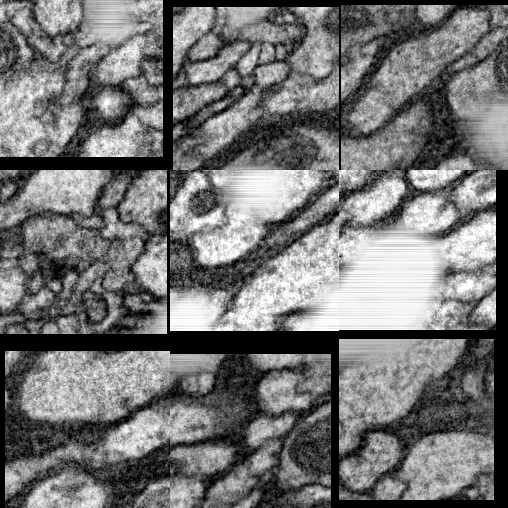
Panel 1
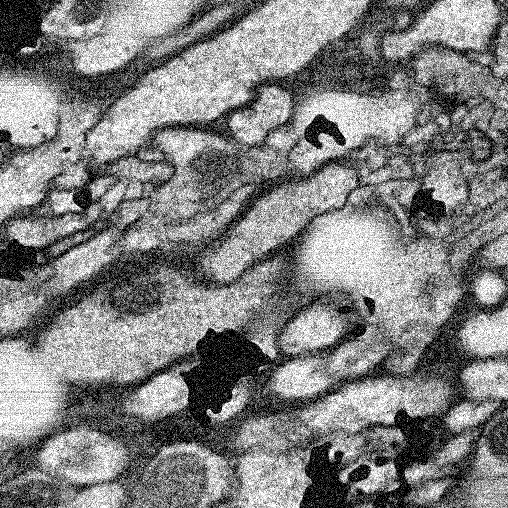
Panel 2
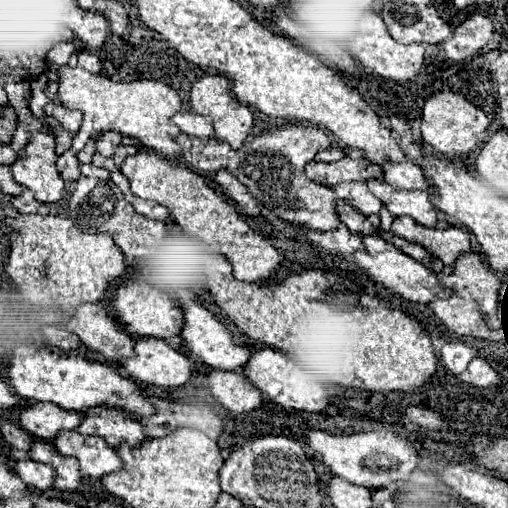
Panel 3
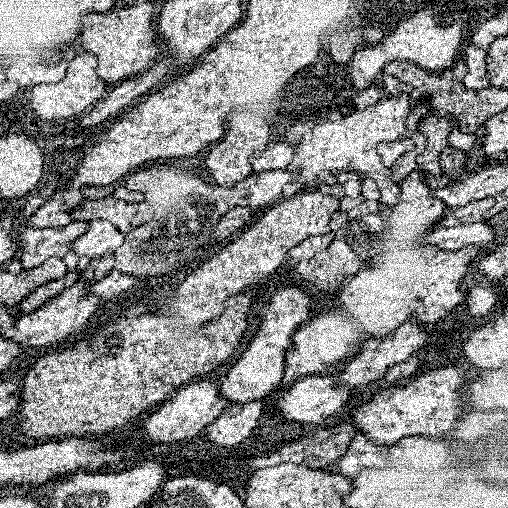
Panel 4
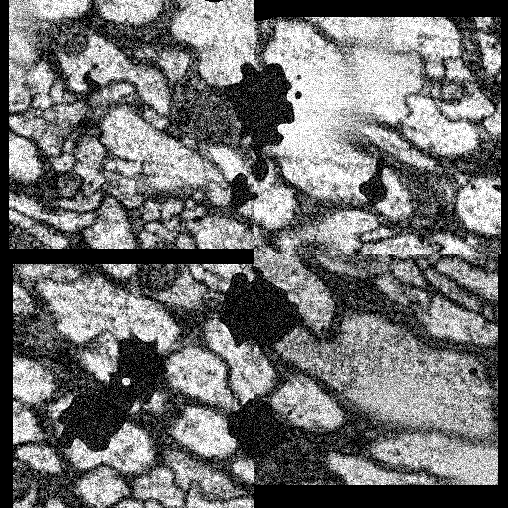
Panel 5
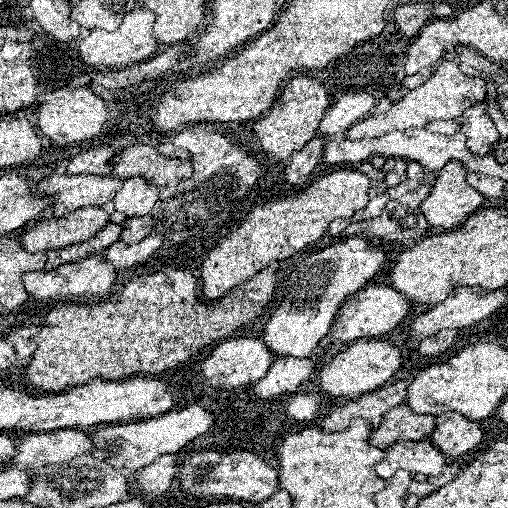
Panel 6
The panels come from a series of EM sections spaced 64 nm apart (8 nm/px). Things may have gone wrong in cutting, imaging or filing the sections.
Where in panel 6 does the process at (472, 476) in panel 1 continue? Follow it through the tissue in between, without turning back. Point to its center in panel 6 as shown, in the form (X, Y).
(448, 94)

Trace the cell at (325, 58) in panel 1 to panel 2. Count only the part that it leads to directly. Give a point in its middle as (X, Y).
(207, 170)

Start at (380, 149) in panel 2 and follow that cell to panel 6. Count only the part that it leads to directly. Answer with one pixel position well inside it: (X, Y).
(399, 165)

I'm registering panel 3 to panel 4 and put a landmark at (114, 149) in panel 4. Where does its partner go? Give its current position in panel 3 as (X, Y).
(346, 109)

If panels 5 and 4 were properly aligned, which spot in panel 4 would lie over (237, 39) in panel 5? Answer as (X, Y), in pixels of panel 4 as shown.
(277, 18)

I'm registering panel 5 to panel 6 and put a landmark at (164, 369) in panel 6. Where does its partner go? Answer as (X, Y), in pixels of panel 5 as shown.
(369, 412)

